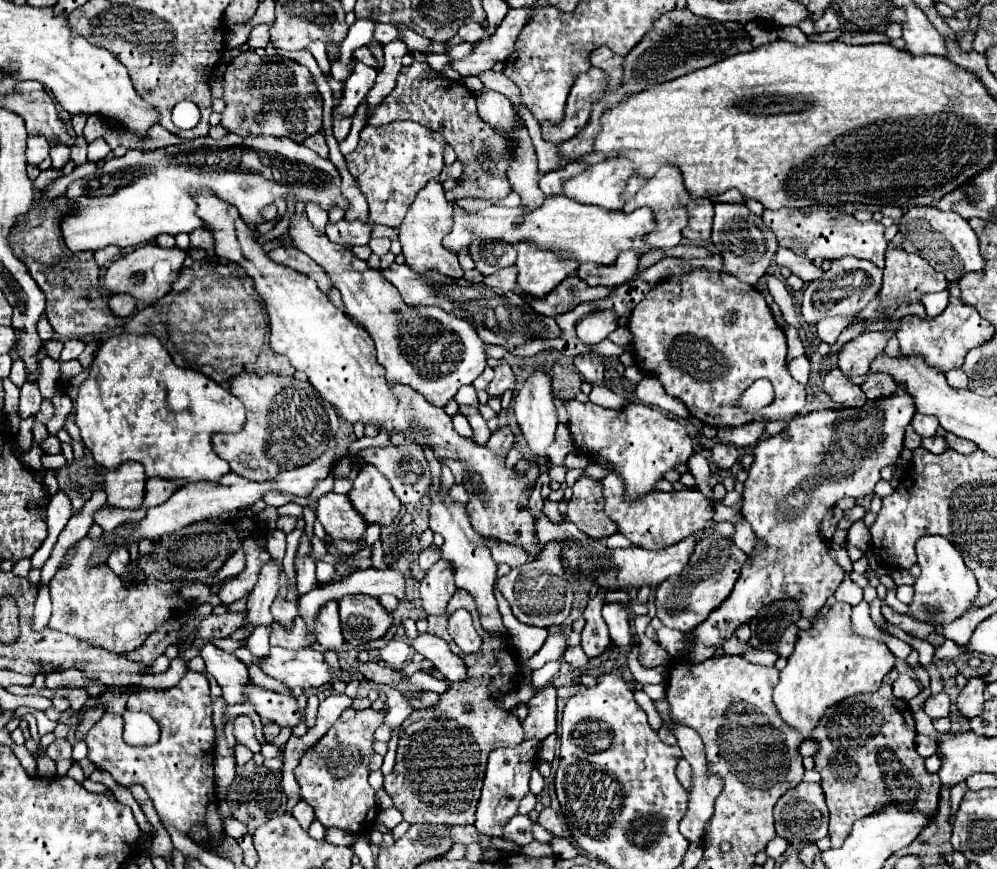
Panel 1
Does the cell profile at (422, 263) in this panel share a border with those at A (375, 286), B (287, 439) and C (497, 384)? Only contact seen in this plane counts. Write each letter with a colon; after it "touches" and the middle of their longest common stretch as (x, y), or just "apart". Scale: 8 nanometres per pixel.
A: apart
B: apart
C: apart

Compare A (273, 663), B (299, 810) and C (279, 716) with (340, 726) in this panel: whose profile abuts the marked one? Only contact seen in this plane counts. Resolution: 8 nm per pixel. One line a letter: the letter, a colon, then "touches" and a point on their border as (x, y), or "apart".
A: apart
B: touches (310, 806)
C: apart

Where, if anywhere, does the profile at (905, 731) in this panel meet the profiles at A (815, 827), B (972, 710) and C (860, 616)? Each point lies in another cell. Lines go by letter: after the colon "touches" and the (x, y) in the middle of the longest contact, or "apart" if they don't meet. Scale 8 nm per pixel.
A: touches (827, 807)
B: apart
C: apart

